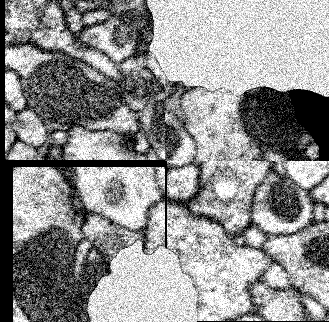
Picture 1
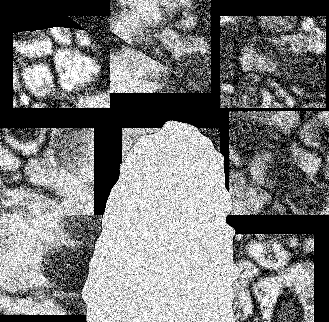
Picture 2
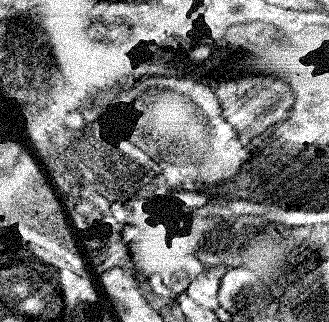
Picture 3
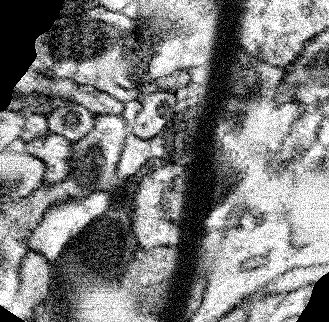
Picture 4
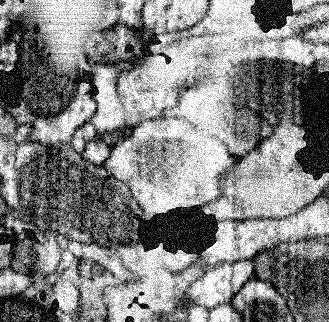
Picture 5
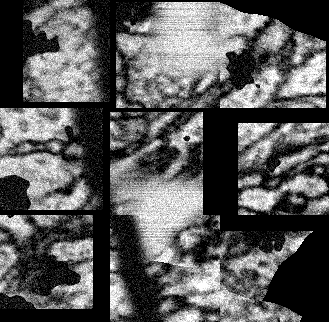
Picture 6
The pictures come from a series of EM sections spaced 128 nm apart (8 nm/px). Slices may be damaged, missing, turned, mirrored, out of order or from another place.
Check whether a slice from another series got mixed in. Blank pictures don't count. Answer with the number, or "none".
6

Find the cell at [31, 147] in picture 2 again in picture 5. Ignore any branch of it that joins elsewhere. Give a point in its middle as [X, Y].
[258, 303]

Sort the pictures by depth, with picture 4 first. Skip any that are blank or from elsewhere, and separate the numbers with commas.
4, 3, 5, 1, 2

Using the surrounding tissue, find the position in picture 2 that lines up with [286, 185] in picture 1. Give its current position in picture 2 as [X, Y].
[66, 97]

